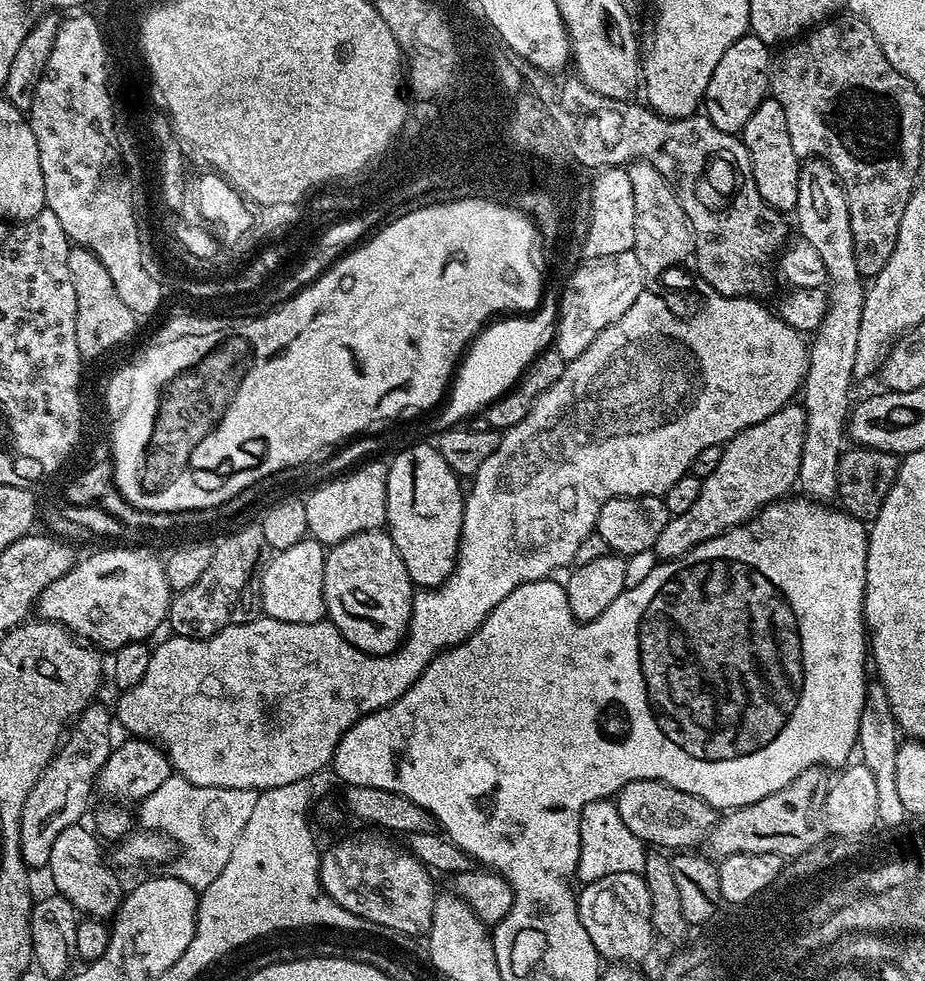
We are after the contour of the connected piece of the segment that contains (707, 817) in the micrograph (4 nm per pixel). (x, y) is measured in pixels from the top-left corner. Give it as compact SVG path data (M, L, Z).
M660 780L626 782L626 786L616 793L614 803L630 834L656 850L695 849L707 841L718 819L717 809L711 808L705 800L682 790L674 790L674 786L663 784Z

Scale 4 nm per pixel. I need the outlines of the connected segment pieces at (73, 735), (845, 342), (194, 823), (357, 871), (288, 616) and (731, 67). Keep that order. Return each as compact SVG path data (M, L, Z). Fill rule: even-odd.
M100 702L89 704L72 721L60 747L56 750L55 758L46 766L46 770L42 770L42 778L38 778L34 790L30 790L30 798L26 798L26 806L22 806L22 818L20 819L18 833L18 845L30 869L47 869L50 862L50 850L54 846L56 839L58 839L58 834L62 834L62 830L66 830L66 826L74 826L85 819L83 816L88 812L88 803L92 800L92 792L94 796L96 778L99 776L102 766L106 766L106 758L110 758L114 747L112 724L114 728L114 716L109 709L107 712L100 705Z
M808 158L801 163L794 219L800 227L799 235L818 250L818 258L822 258L822 266L826 266L828 275L828 312L811 337L808 370L802 385L806 434L796 483L807 499L832 502L837 499L836 471L846 448L846 425L850 415L848 399L854 385L854 358L858 354L858 330L862 326L866 286L855 262L847 196L836 172L824 159Z
M173 774L154 794L141 801L138 822L143 829L163 832L172 840L178 847L178 855L171 863L171 873L202 892L228 863L234 843L248 823L258 796L257 789L194 786L188 779Z
M380 834L352 836L333 848L324 848L320 857L320 884L342 906L369 925L389 928L404 936L427 937L434 922L438 889L433 873L414 858L407 847L391 844ZM381 836L381 837L380 837Z
M305 538L276 552L273 560L263 565L260 577L259 607L269 620L313 624L325 619L324 571L326 570L326 548L318 540Z
M754 35L743 36L722 54L718 66L714 66L714 74L710 74L710 82L704 91L702 101L703 115L708 117L718 130L733 134L743 133L746 122L750 122L750 114L758 110L758 106L770 92L768 74L770 71L770 48L762 42L762 38Z

